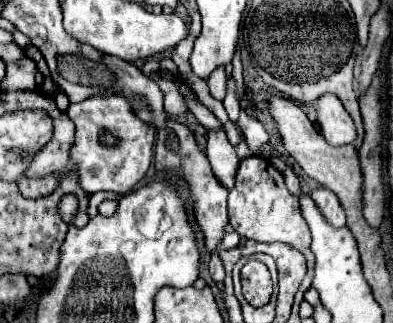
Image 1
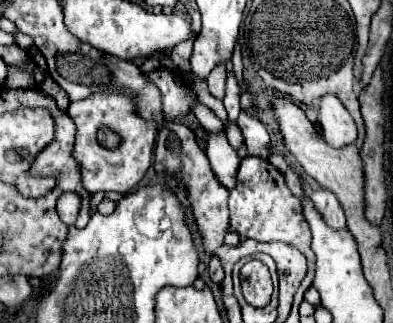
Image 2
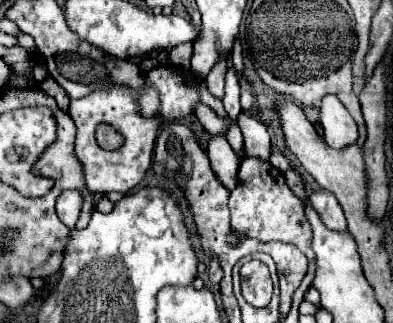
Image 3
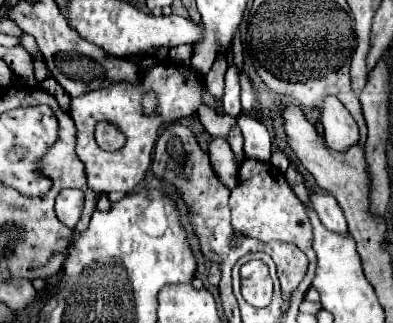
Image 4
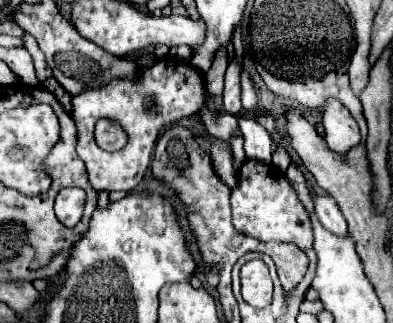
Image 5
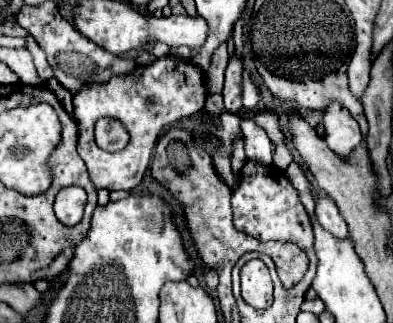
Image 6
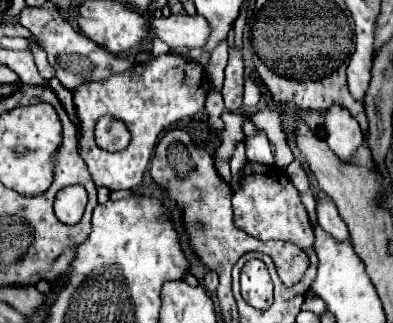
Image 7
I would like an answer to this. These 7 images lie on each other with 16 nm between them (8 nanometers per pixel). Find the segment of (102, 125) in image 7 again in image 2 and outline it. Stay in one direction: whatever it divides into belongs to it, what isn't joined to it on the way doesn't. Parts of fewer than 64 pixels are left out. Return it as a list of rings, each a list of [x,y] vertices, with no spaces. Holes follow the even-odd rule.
[[[102,128],[102,130],[98,132],[98,140],[100,140],[100,144],[106,146],[106,148],[114,148],[114,146],[118,146],[118,142],[120,142],[120,138],[118,138],[116,134],[112,134],[110,130],[106,130],[106,128]]]

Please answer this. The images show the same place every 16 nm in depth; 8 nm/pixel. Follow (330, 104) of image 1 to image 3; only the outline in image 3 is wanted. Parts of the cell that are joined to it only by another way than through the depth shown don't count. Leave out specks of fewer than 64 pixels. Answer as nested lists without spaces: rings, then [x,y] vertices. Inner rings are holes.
[[[324,96],[320,102],[320,124],[324,130],[324,140],[332,148],[344,148],[354,144],[358,138],[358,128],[344,104],[336,96]]]

